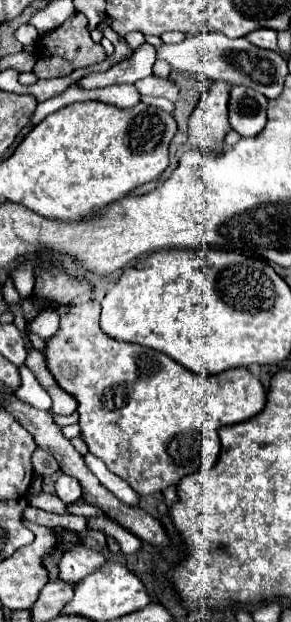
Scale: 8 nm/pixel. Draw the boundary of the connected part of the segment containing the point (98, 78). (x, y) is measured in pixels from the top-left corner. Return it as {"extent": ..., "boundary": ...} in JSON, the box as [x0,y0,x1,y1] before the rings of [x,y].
{"extent":[79,44,155,88],"boundary":[[[143,44],[137,52],[131,54],[131,58],[115,64],[103,74],[89,74],[79,84],[85,88],[103,88],[111,84],[135,84],[137,80],[153,74],[153,62],[155,62],[155,48],[151,44]]]}

